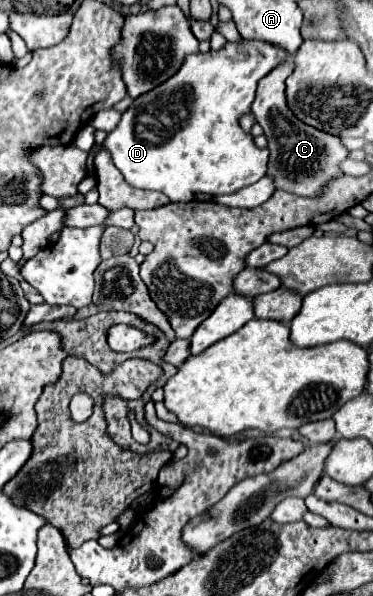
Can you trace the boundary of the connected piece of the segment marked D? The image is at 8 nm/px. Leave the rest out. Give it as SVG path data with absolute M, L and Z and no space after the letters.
M241 38L241 42L227 42L221 50L189 54L177 74L173 74L155 90L135 98L133 104L123 112L119 126L107 134L103 144L95 144L93 150L107 150L113 158L113 164L121 170L131 186L159 190L167 194L171 202L191 202L199 192L211 196L231 194L243 186L249 186L265 176L269 150L259 150L253 144L253 136L241 130L239 118L251 112L257 82L287 58L289 54L275 44L245 38Z

